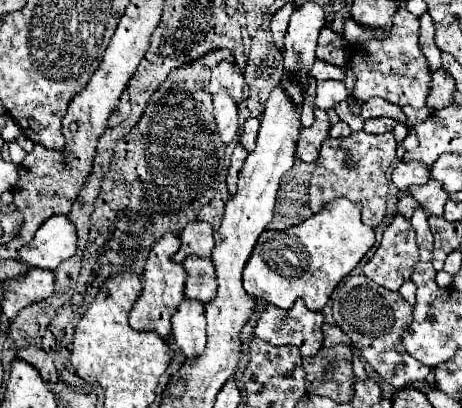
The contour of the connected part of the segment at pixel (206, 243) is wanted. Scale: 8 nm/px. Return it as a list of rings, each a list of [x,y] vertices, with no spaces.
[[[196,221],[196,223],[188,223],[182,233],[180,233],[180,249],[178,253],[172,255],[172,261],[182,263],[188,255],[198,255],[198,257],[210,257],[212,249],[214,249],[214,237],[212,237],[212,225],[204,223],[204,221]]]

